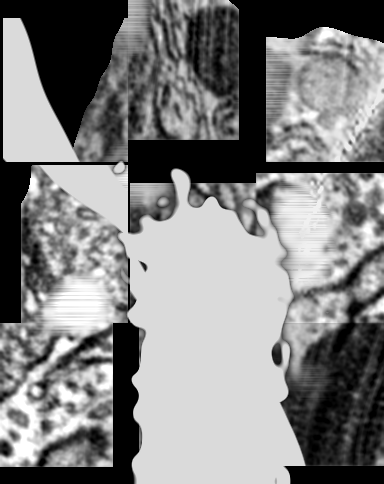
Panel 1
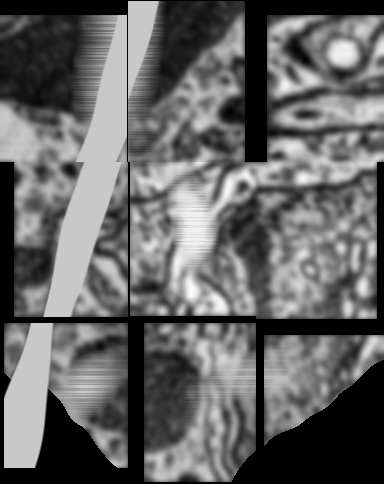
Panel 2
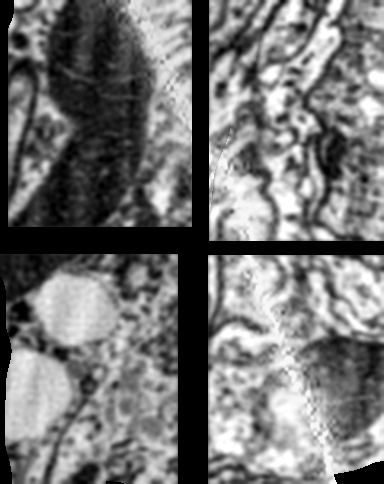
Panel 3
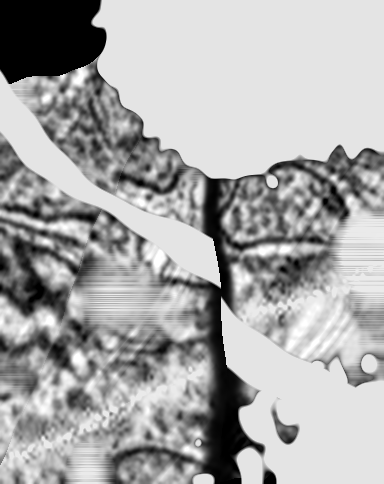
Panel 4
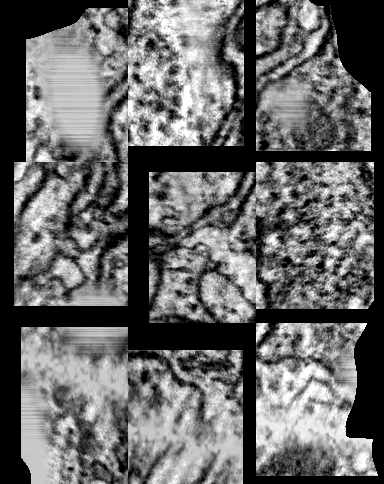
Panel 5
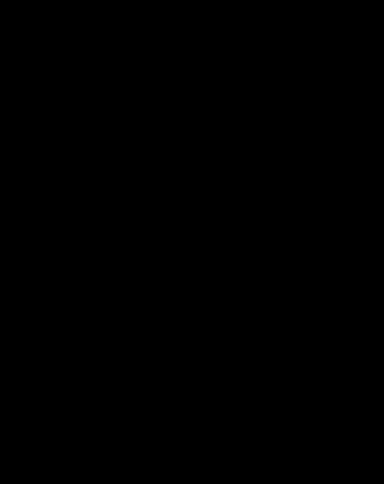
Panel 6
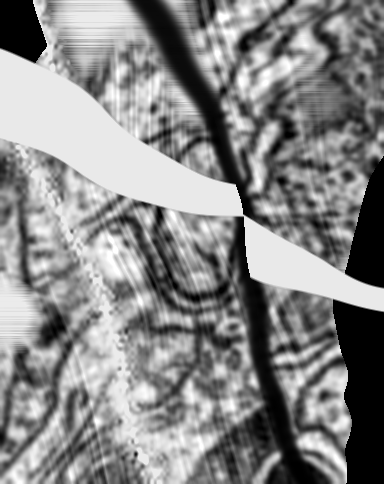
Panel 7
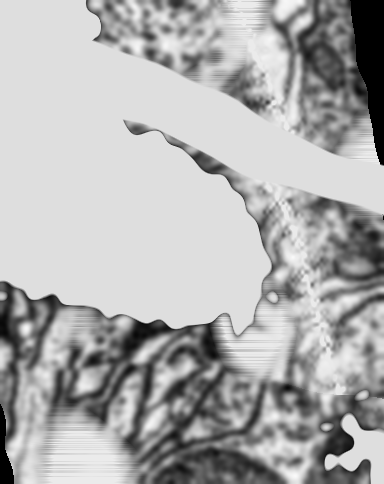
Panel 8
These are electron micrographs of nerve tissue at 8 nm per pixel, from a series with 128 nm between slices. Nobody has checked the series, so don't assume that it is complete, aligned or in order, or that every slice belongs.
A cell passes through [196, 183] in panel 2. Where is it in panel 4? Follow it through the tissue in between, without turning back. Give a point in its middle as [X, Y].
[282, 203]

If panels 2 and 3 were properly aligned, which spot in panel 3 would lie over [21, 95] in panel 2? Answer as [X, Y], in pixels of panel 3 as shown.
[60, 258]

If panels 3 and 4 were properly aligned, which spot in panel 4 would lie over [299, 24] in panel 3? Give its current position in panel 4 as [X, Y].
[65, 253]

